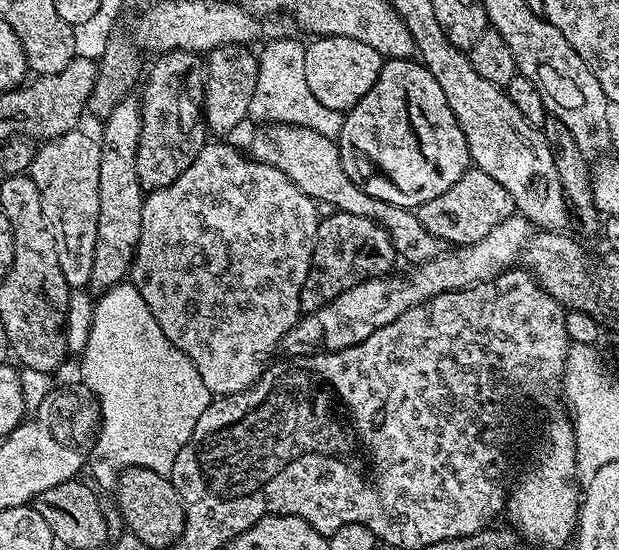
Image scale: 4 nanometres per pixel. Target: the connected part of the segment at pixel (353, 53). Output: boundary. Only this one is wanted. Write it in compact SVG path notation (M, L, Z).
M334 34L314 37L306 45L303 56L303 73L307 75L307 88L311 88L315 100L319 100L319 104L323 104L327 108L342 112L348 112L352 106L359 104L359 100L363 100L363 96L367 96L367 92L379 76L382 65L382 56L379 52L375 52L375 48L362 44L360 40L351 40Z

